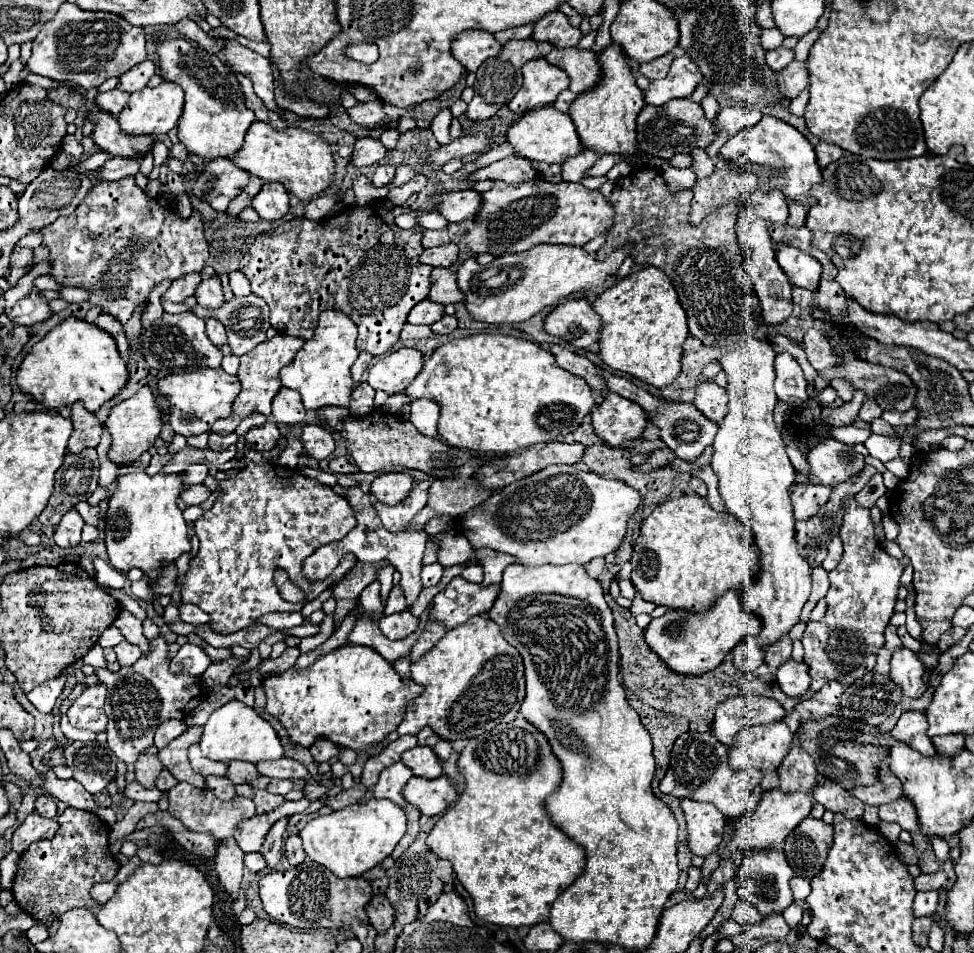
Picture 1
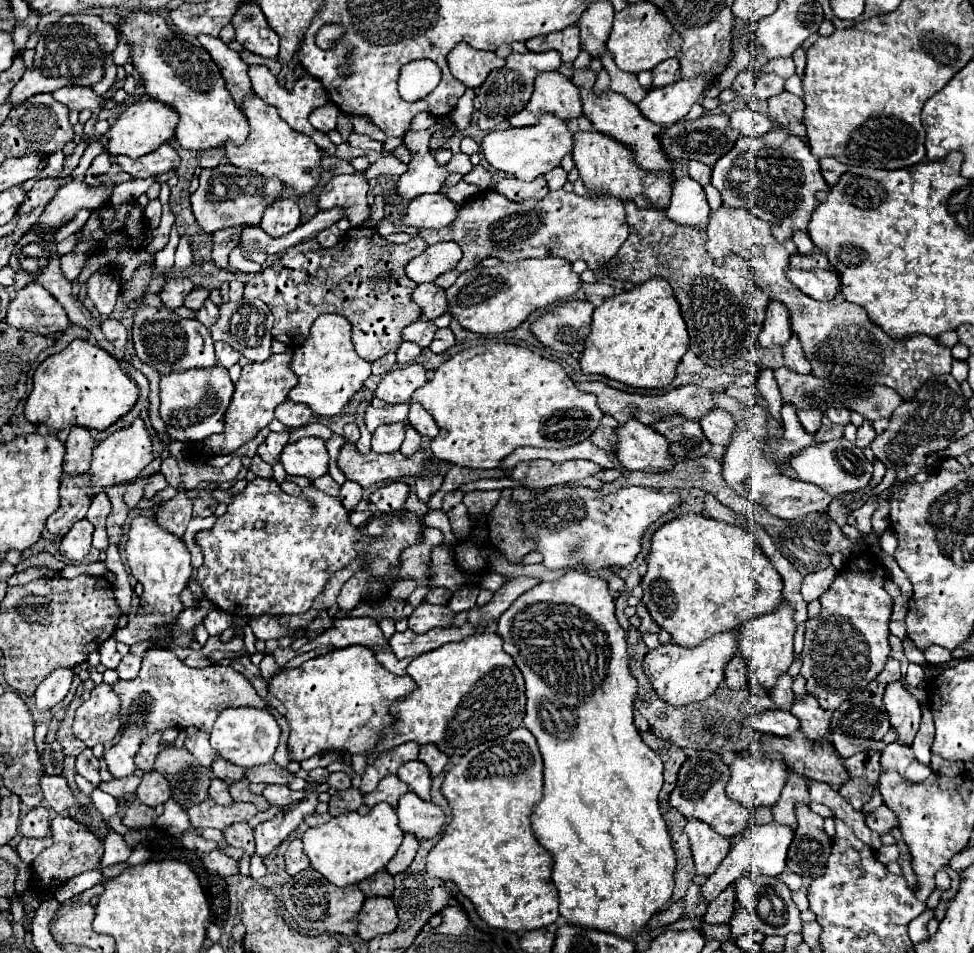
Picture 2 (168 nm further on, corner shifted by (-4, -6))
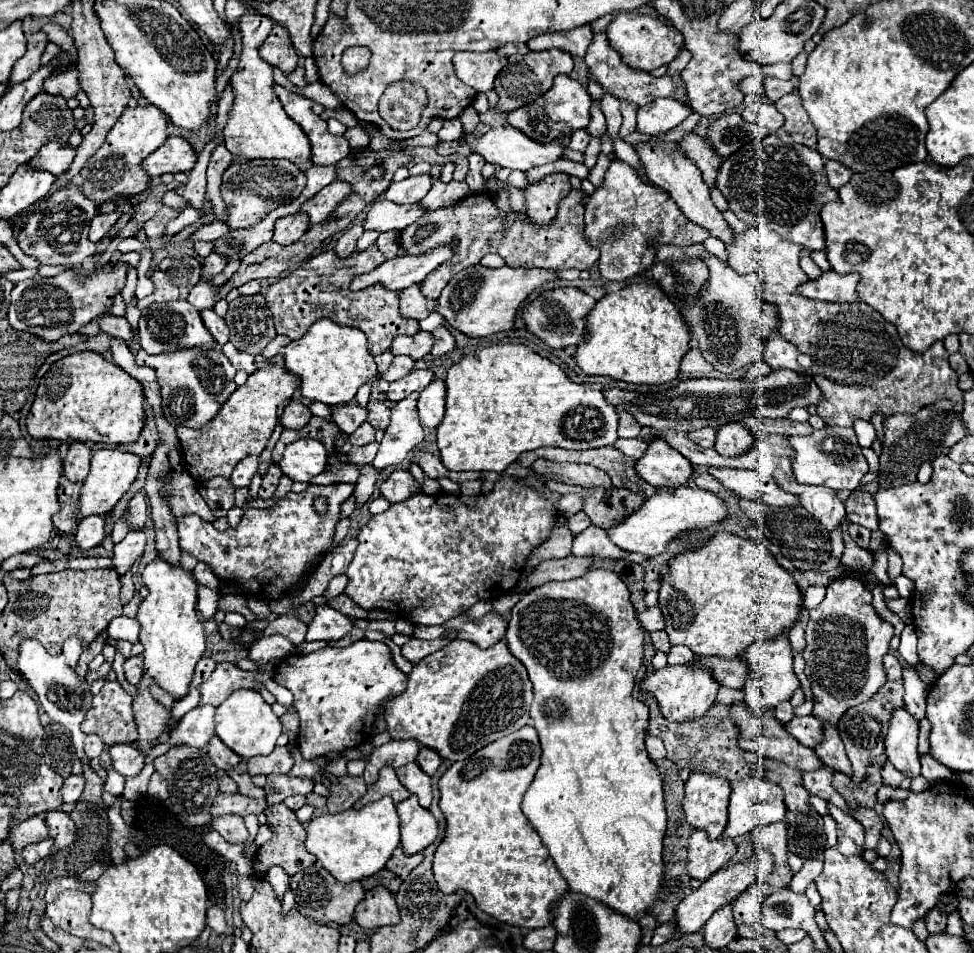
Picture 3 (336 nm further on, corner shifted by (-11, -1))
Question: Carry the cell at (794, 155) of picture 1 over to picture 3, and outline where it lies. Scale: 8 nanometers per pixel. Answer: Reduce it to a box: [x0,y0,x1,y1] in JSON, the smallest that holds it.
[718,135,838,251]

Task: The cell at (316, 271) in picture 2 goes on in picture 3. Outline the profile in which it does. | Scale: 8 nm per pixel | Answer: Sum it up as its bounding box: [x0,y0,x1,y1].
[266,245,420,355]

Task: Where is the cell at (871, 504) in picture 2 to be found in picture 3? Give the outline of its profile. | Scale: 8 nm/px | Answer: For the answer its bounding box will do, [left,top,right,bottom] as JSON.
[848,525,870,549]

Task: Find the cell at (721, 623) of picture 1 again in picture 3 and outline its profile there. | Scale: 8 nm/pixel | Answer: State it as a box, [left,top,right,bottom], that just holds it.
[640,663,718,723]

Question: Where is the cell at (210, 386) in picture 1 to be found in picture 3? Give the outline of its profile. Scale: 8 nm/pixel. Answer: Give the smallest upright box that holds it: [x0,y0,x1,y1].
[136,347,236,427]

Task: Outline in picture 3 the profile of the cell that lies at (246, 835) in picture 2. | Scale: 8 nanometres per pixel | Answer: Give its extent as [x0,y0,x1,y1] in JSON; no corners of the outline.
[212,815,248,843]

